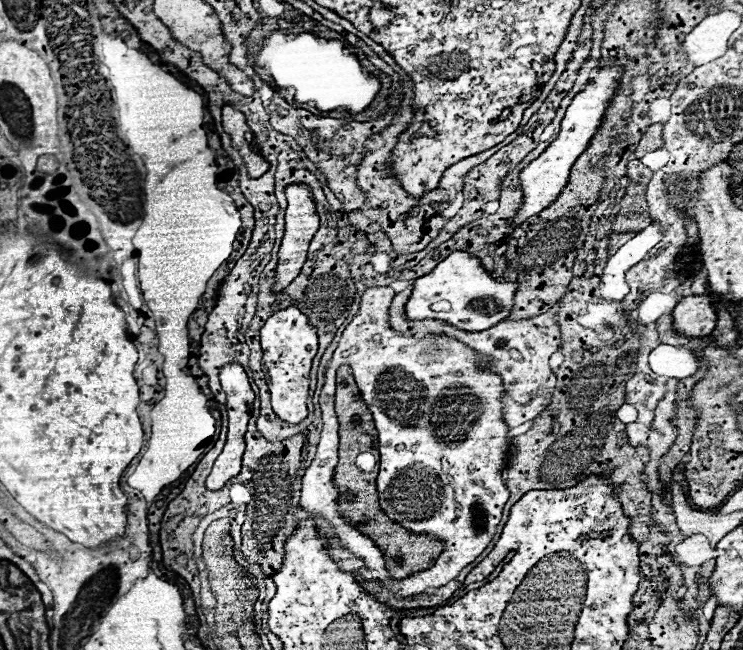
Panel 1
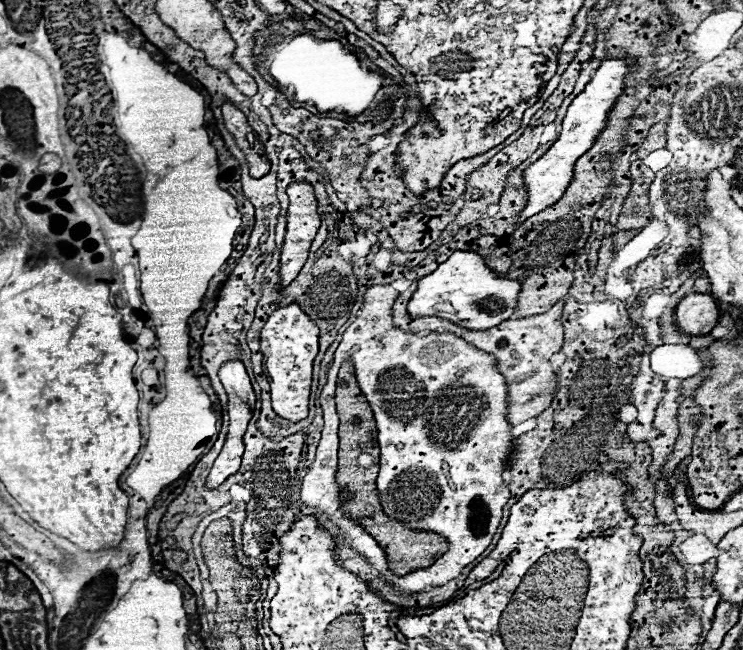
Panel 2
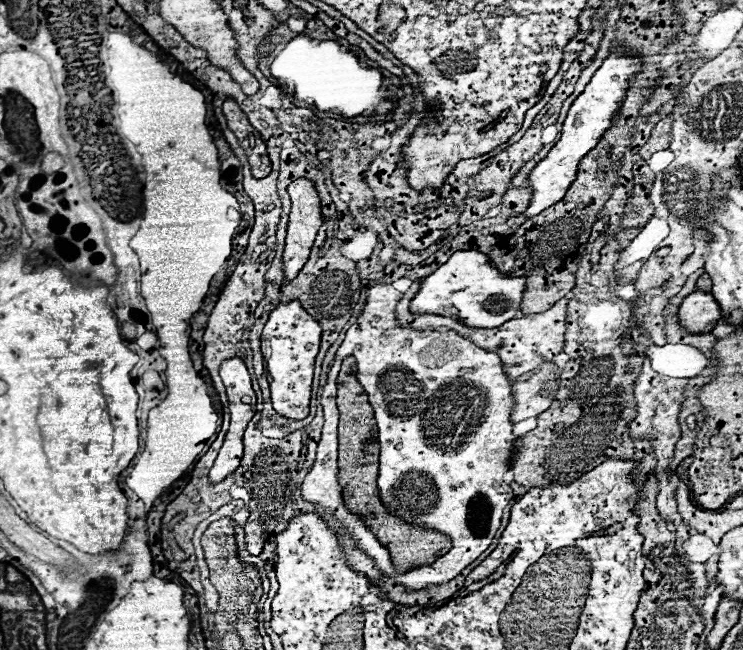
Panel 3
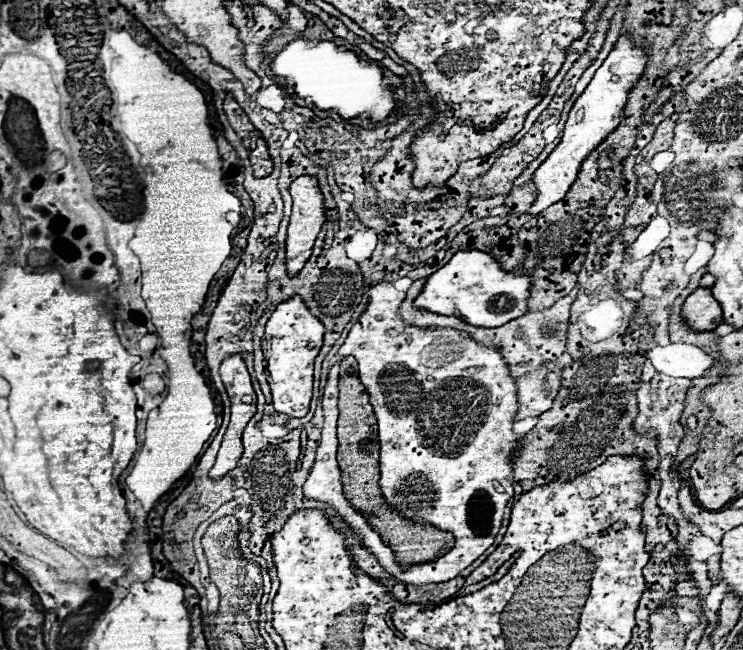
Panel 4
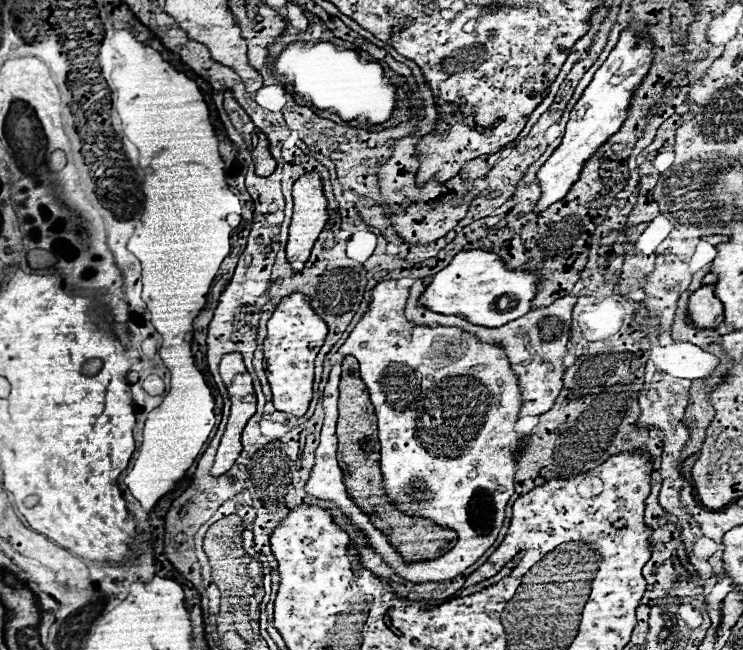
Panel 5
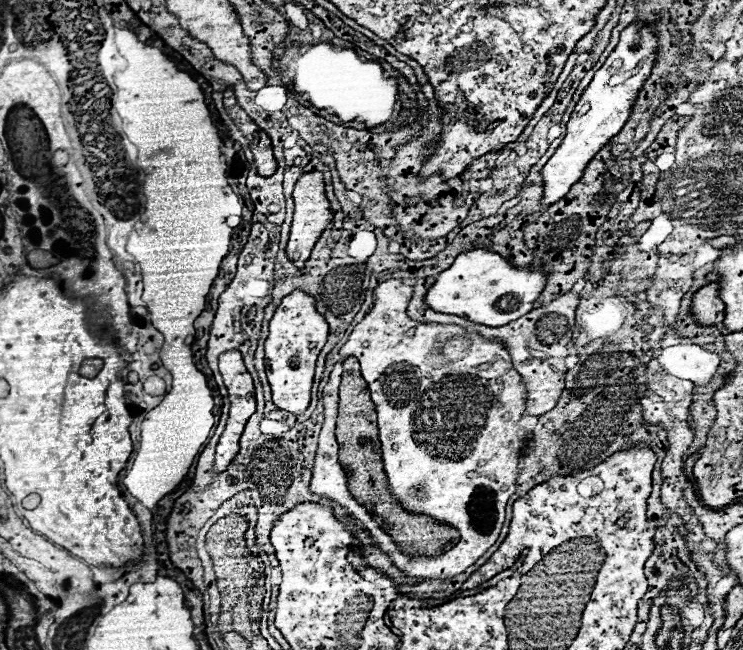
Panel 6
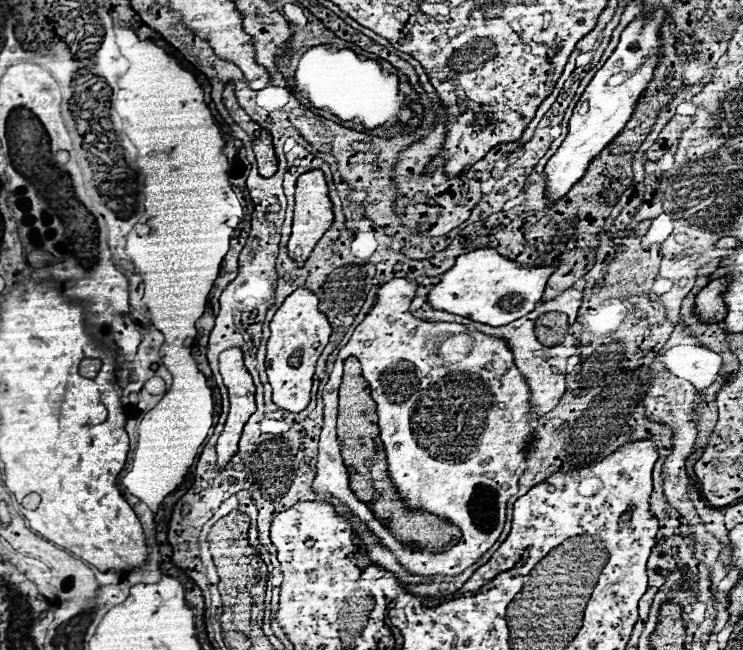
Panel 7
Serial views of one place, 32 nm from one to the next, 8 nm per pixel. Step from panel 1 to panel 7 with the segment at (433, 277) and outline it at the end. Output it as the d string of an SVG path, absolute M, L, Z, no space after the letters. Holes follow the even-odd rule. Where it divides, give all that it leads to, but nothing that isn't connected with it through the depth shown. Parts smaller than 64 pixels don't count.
M484 248L462 254L456 258L456 264L446 270L440 282L430 290L428 302L436 306L436 310L448 310L450 314L458 314L488 326L504 326L528 314L536 302L540 302L548 276L554 268L536 268L536 266L520 266L496 250Z

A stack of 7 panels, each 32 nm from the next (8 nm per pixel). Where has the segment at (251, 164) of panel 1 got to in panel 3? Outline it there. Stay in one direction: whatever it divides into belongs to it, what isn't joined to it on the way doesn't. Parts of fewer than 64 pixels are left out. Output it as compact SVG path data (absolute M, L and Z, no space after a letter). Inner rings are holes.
M256 140L256 146L248 154L248 162L252 166L252 176L254 178L264 178L270 174L270 158L266 154L266 146L262 140Z

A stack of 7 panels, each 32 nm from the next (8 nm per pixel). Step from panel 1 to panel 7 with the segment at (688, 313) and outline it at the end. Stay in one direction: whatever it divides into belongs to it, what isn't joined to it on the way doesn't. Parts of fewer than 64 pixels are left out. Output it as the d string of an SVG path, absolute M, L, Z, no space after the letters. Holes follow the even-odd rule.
M718 278L696 294L694 308L702 322L722 322L726 318L726 304L722 298L724 288L724 278Z

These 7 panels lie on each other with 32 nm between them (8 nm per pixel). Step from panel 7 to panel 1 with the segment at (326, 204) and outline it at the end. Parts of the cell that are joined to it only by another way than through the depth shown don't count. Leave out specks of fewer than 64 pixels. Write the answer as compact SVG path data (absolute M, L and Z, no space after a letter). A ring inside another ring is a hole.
M290 184L284 188L286 200L288 200L288 208L284 214L284 238L278 250L278 266L274 270L274 284L272 284L272 292L278 294L282 292L302 270L304 262L306 262L306 252L308 252L308 244L314 238L316 230L318 230L318 214L314 210L314 200L312 200L312 192L308 190L308 186L304 184Z

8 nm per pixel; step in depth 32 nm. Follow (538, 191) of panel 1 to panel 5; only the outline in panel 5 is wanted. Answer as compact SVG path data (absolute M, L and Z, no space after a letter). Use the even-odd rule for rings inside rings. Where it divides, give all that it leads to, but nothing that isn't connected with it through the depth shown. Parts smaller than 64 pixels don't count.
M624 30L620 34L618 44L614 46L606 62L596 70L592 82L588 84L588 88L582 92L580 100L572 108L570 120L562 136L562 144L552 152L552 156L536 172L542 194L536 202L534 214L546 210L550 204L564 198L570 186L578 180L580 170L584 162L592 156L592 152L598 150L598 146L620 128L620 124L626 120L626 108L630 104L630 98L638 88L638 84L648 74L650 62L652 62L652 42L648 38L642 38L638 42L632 30Z

